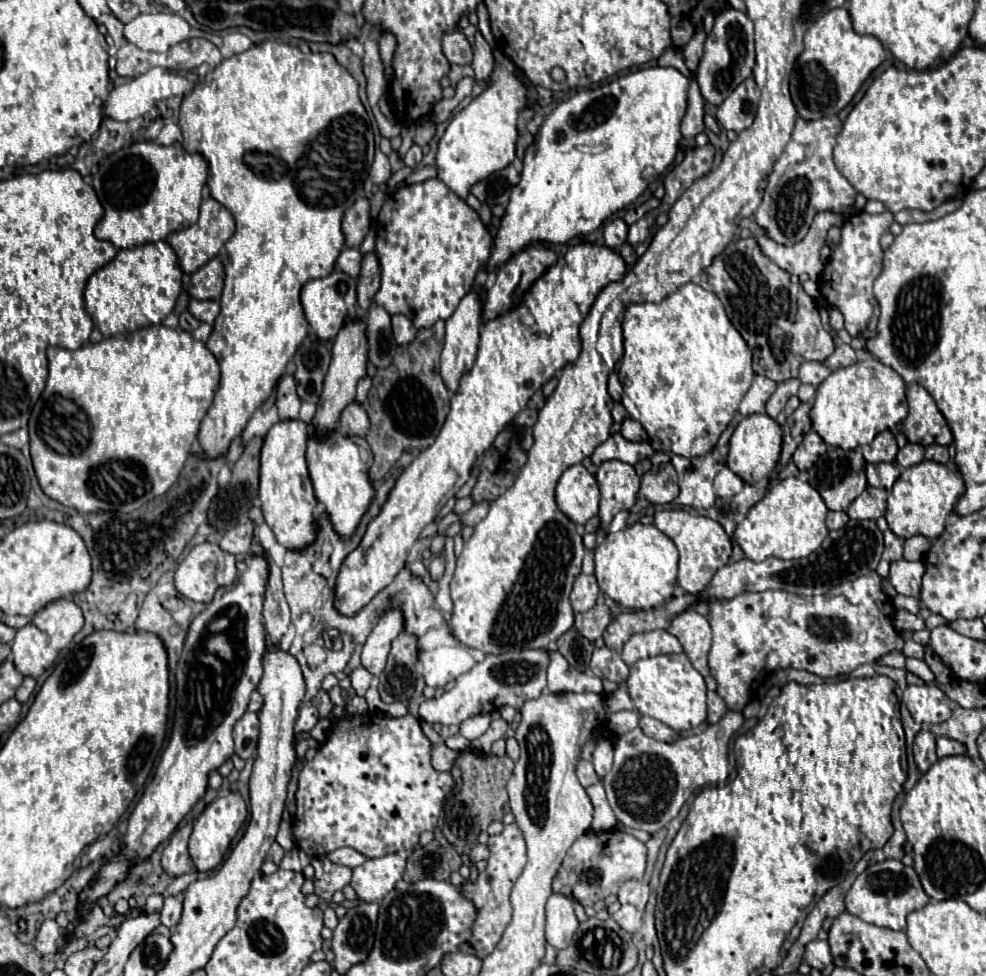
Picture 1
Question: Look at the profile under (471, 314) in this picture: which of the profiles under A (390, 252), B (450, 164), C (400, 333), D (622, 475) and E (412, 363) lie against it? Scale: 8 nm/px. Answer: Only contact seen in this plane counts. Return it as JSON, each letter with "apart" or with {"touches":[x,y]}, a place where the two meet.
{"A":{"touches":[457,306]},"B":"apart","C":"apart","D":"apart","E":{"touches":[440,360]}}

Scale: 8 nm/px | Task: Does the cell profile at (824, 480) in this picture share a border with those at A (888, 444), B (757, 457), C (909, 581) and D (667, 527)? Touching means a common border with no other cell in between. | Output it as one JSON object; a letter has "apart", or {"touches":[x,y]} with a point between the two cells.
{"A":{"touches":[863,455]},"B":"apart","C":"apart","D":"apart"}

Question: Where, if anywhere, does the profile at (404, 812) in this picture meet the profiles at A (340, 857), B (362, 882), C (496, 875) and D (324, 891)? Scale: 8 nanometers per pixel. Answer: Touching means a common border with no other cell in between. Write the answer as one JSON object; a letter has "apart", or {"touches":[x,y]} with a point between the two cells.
{"A":{"touches":[349,847]},"B":{"touches":[384,855]},"C":"apart","D":{"touches":[318,855]}}

